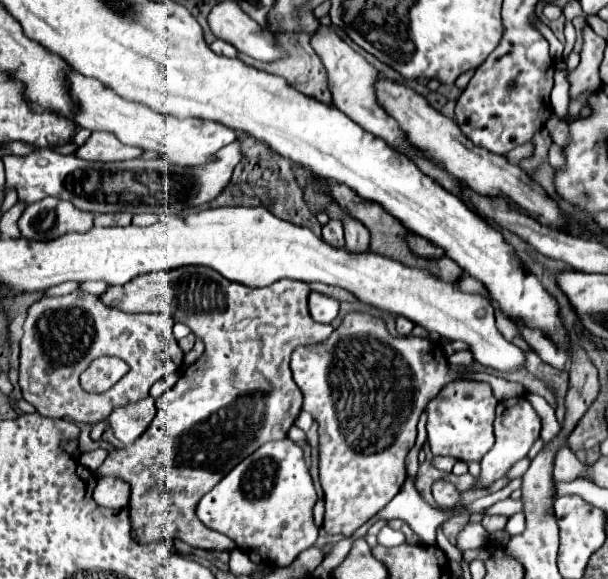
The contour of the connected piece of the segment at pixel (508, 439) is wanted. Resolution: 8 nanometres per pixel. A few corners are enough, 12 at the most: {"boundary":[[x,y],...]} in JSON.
{"boundary":[[526,397],[498,403],[476,489],[502,479],[540,437]]}

